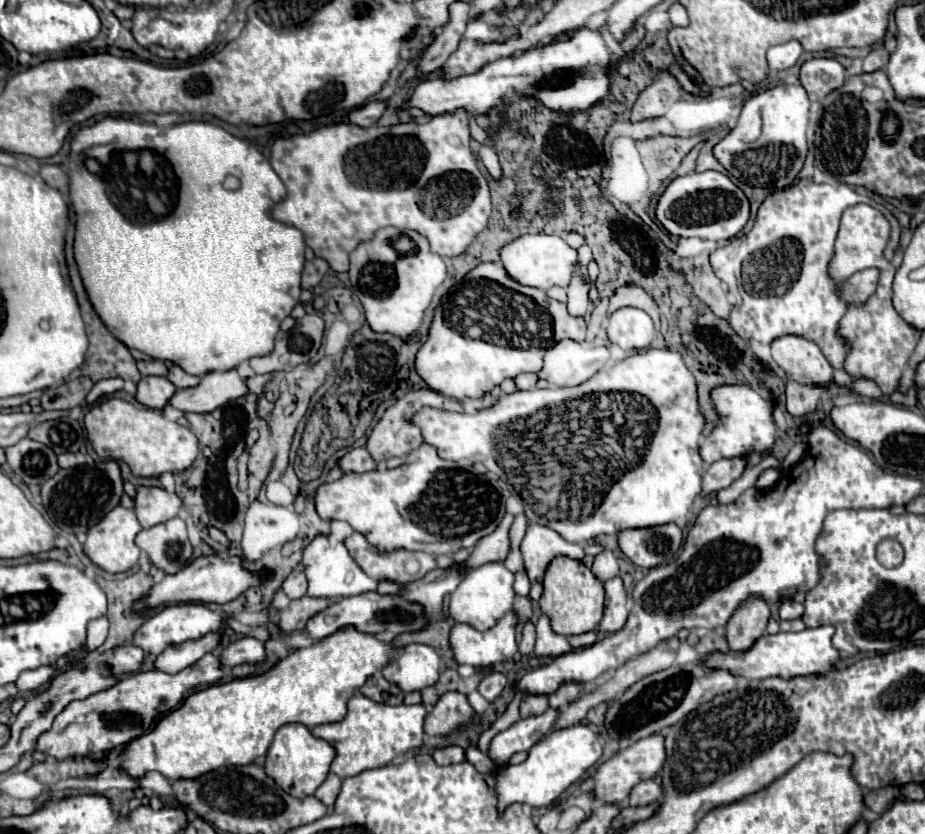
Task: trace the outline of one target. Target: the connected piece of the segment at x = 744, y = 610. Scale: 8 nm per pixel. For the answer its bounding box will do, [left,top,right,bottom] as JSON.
[726,600,770,650]

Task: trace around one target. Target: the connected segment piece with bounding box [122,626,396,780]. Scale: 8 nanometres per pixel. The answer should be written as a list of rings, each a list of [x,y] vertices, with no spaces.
[[[352,626],[340,628],[332,636],[312,644],[308,648],[298,648],[286,658],[278,660],[268,672],[248,678],[236,678],[226,684],[214,684],[186,698],[186,702],[174,710],[170,716],[162,718],[156,728],[136,740],[132,740],[122,754],[122,770],[140,778],[148,770],[162,772],[168,780],[178,778],[196,778],[210,770],[222,766],[242,766],[254,762],[258,756],[264,756],[272,744],[274,732],[290,722],[300,722],[308,728],[318,724],[338,722],[346,716],[346,704],[352,694],[362,686],[374,672],[380,672],[392,658],[396,646],[392,642],[378,640],[374,634],[360,632]]]

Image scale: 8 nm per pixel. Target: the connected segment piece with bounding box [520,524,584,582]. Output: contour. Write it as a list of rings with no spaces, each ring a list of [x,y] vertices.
[[[540,524],[528,526],[526,536],[520,544],[520,552],[524,556],[524,568],[532,582],[536,582],[538,576],[544,576],[546,566],[556,556],[568,556],[576,560],[584,558],[582,546],[566,542],[558,532]]]

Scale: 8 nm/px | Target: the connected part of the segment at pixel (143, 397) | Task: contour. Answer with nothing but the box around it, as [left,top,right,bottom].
[136,376,176,410]

